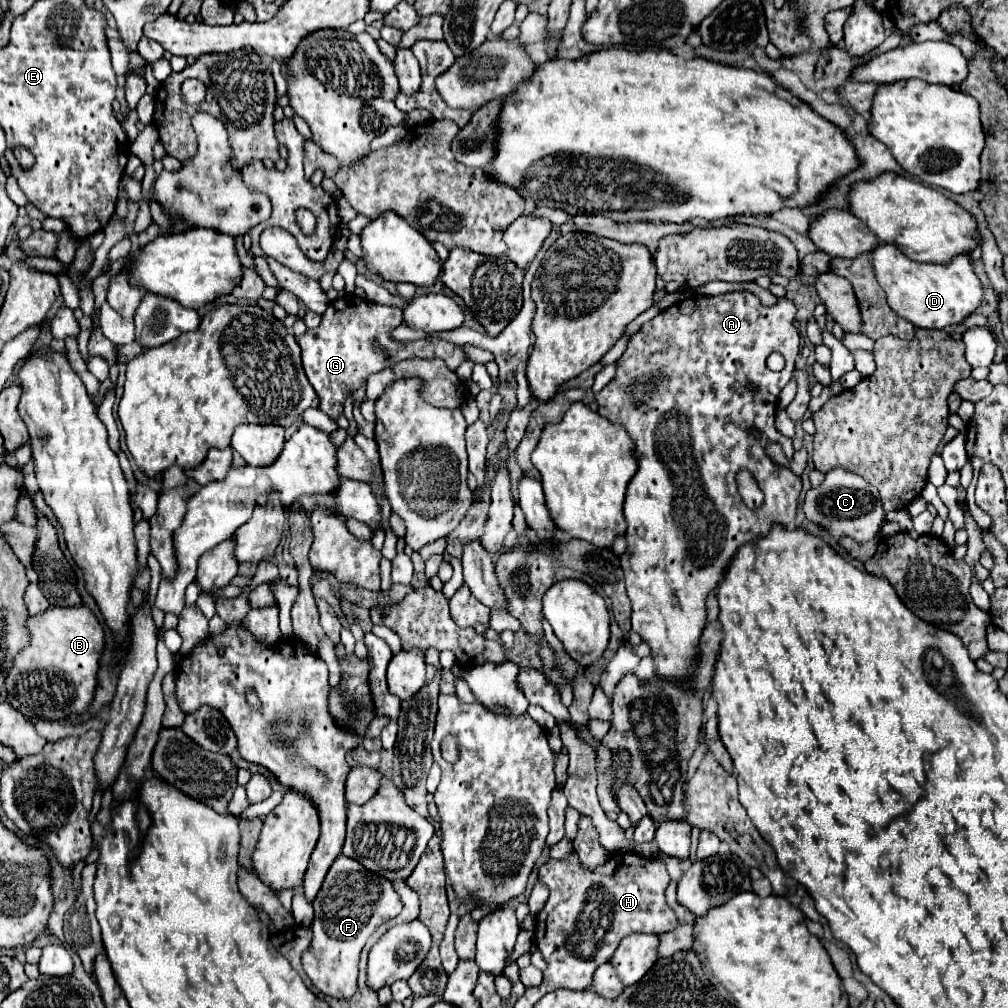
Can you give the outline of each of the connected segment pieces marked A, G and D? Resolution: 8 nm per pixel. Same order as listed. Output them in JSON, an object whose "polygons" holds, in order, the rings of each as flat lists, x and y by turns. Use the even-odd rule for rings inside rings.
{"polygons":[[[728,292,728,294,720,294,720,296,698,296,694,300,682,300,682,302,674,304,674,306,662,310,662,314,658,314,656,318,646,322,640,328,640,332,636,332,630,338,630,344,628,344,624,356,620,358,620,368,616,372,616,378,602,392,596,394,598,414,604,416,606,420,614,422,614,424,624,426,626,432,636,442,638,472,628,484,626,502,624,502,624,518,628,522,628,532,626,532,628,550,620,556,620,564,622,564,624,578,626,578,628,598,632,600,632,630,638,632,642,636,642,642,646,642,650,646,650,652,652,652,652,658,654,658,654,676,658,680,668,680,668,682,676,682,676,684,688,684,690,682,690,678,694,674,696,660,698,660,700,636,702,636,702,630,706,628,706,604,704,602,706,602,708,592,714,590,716,584,720,584,720,580,724,578,724,568,728,566,728,562,732,562,732,556,734,556,736,550,740,550,740,546,744,546,744,544,752,542,752,540,760,540,760,536,766,536,770,532,772,524,788,526,796,516,796,506,798,506,798,498,800,498,800,492,802,492,802,482,786,466,776,464,766,454,766,448,770,444,776,444,776,442,782,446,784,456,788,460,794,454,792,440,784,438,774,426,776,398,778,398,780,390,790,382,792,372,794,372,794,360,796,360,796,356,800,352,800,334,792,324,794,322,794,314,796,314,796,306,788,298,780,298,774,306,762,306,760,300,750,292],[772,352,780,352,786,358,786,368,782,372,772,372,772,370,766,368,766,358],[748,382,756,384,754,392,746,390],[752,426,760,430,760,438,754,438,750,434],[742,468,746,468,754,476,758,488,764,492,764,504,758,510,750,510,742,502,742,496,738,494,736,474]],[[342,296,330,302,318,328,306,330,298,338,298,344,302,350,302,366,304,366,306,378,310,380,312,388,318,394,318,400,320,400,318,408,322,412,326,412,328,416,336,420,344,410,344,400,348,392,358,390,370,374,384,370,400,360,408,360,416,356,418,358,436,356,436,358,442,358,446,366,452,370,456,370,464,360,468,360,462,346,450,344,436,336,428,336,416,342,396,342,392,338,392,330,400,324,402,324,400,308,374,304,358,296]],[[878,244,870,258,890,308,916,328,946,330,958,326,982,302,982,284,966,256,956,256,950,264,920,264,904,256,892,244]]]}

